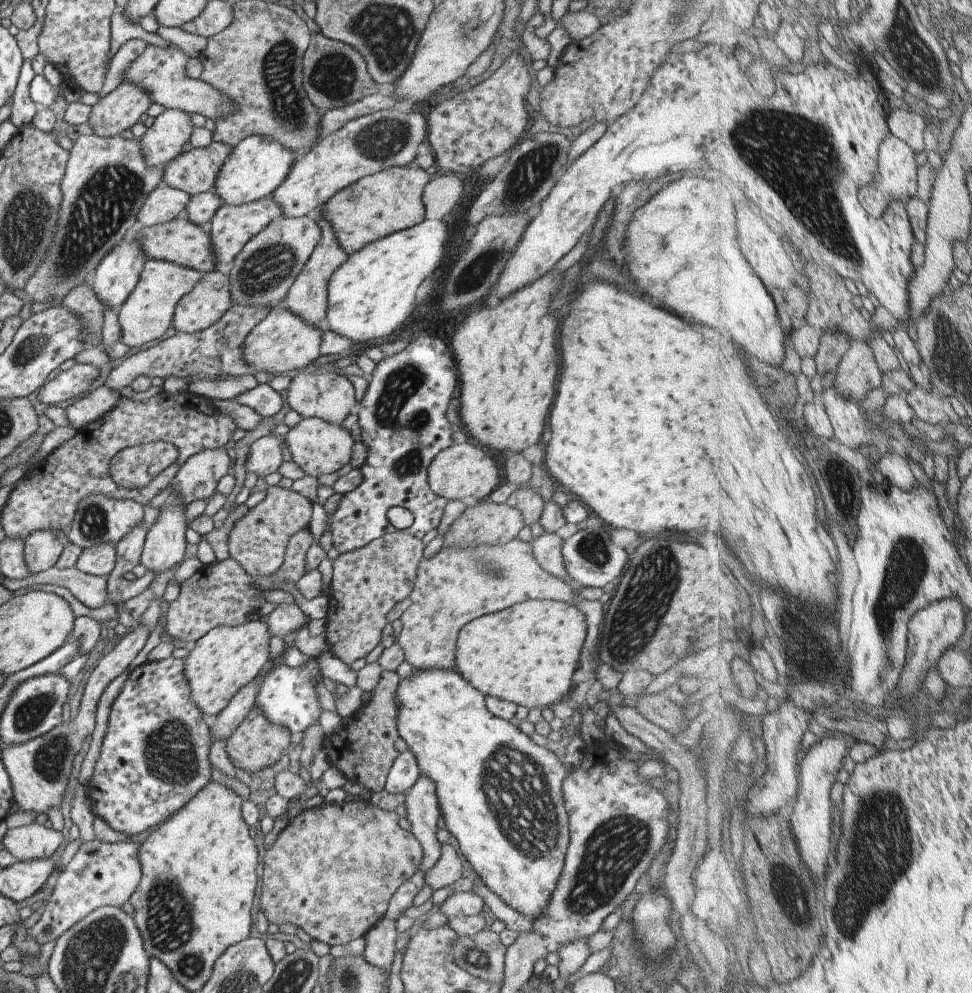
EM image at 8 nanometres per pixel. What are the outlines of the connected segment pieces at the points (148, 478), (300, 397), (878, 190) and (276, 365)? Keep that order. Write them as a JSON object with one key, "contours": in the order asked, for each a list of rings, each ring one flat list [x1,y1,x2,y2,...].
{"contours":[[[156,442,125,448,112,458,110,476,121,488,146,487,158,476,158,472,152,472,152,460,158,460]],[[325,368,313,374,305,374,304,372,296,374,283,394,285,403,289,404,291,409,298,412,300,416,320,418,328,424,342,424,342,421,355,412,358,407,356,398,354,398,352,382,346,376]],[[888,136,886,142,880,148,880,174,876,176,876,180,860,190,860,200,864,208,876,216,883,218,887,210,891,208,894,200,902,200,908,204,911,199,918,194,918,169,916,162,916,153,904,140,897,136]],[[284,307,274,308,253,326,242,344,242,362,252,366,255,371,267,371,270,378,283,376,289,371,304,368,314,363,321,355,322,332,326,327,316,328,306,324,302,318,292,314]]]}

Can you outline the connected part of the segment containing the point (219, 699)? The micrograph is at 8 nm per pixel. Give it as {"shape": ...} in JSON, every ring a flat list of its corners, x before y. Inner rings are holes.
{"shape":[[252,617,240,626,217,626,207,632,184,657,184,676,190,686,190,698,202,714,219,715,228,703,262,672,268,664,270,631,266,622]]}

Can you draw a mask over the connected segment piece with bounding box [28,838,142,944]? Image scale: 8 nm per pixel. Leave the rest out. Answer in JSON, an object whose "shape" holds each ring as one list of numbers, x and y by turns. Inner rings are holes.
{"shape":[[95,838,83,842,72,860,61,870,47,904,41,909,41,918,29,928,30,936,38,944,54,942,73,924,100,907,122,908,134,894,141,879,140,842,108,843]]}

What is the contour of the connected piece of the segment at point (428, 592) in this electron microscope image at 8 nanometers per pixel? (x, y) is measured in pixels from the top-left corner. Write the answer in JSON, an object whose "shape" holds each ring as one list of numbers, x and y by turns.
{"shape":[[514,539,508,544,479,544,470,548,448,546,441,548,434,556,422,559,416,570,416,582,410,593,410,606,401,615,402,631,396,642,404,651,405,660,414,670,454,670,456,666,456,642,458,634,468,622,508,608,528,599,548,599,572,603,574,590,562,580,548,574,534,558,533,545,530,542]]}

